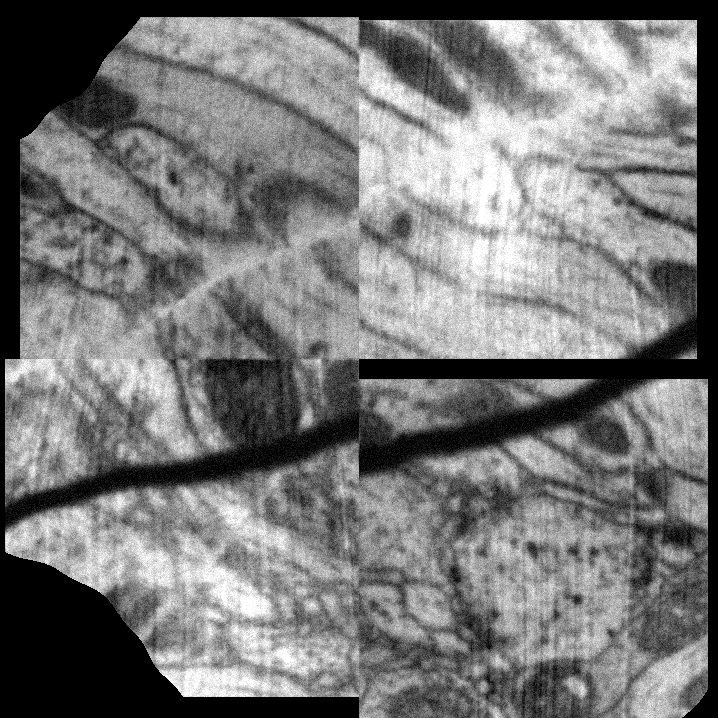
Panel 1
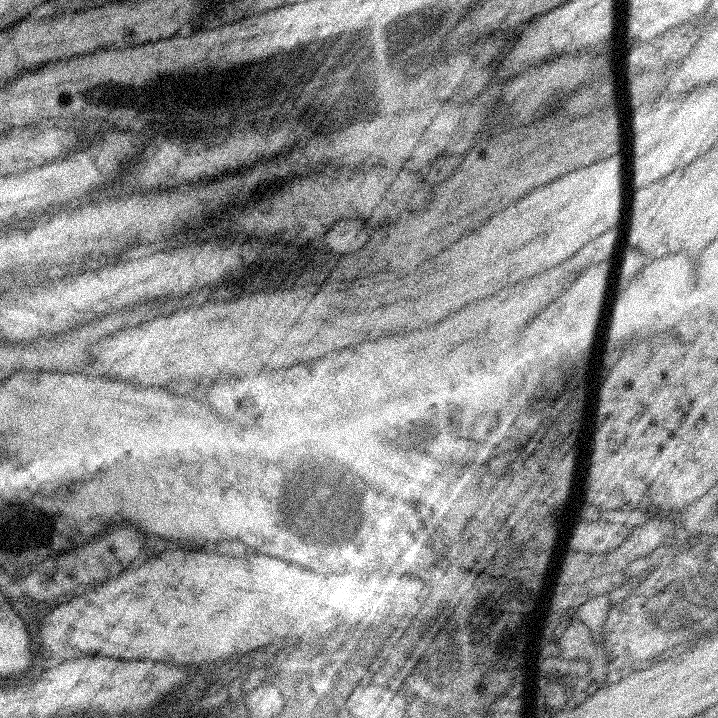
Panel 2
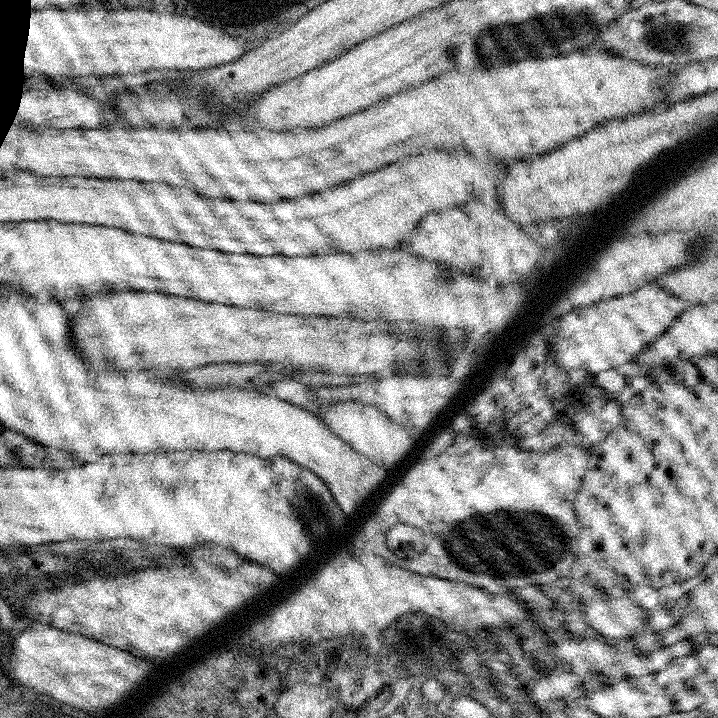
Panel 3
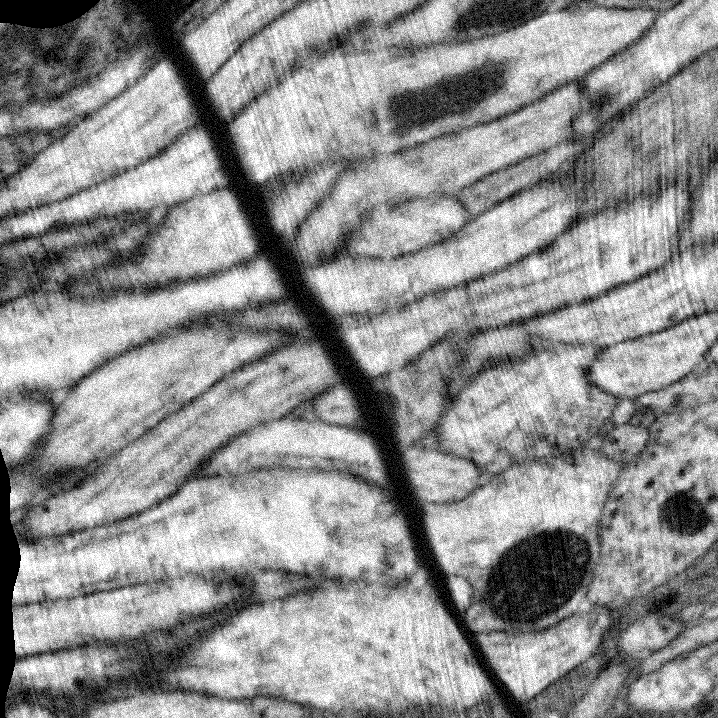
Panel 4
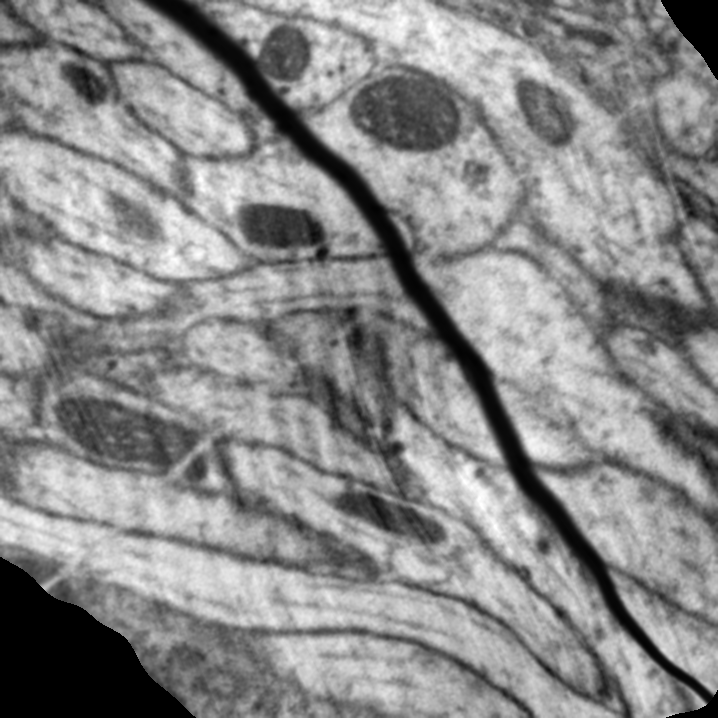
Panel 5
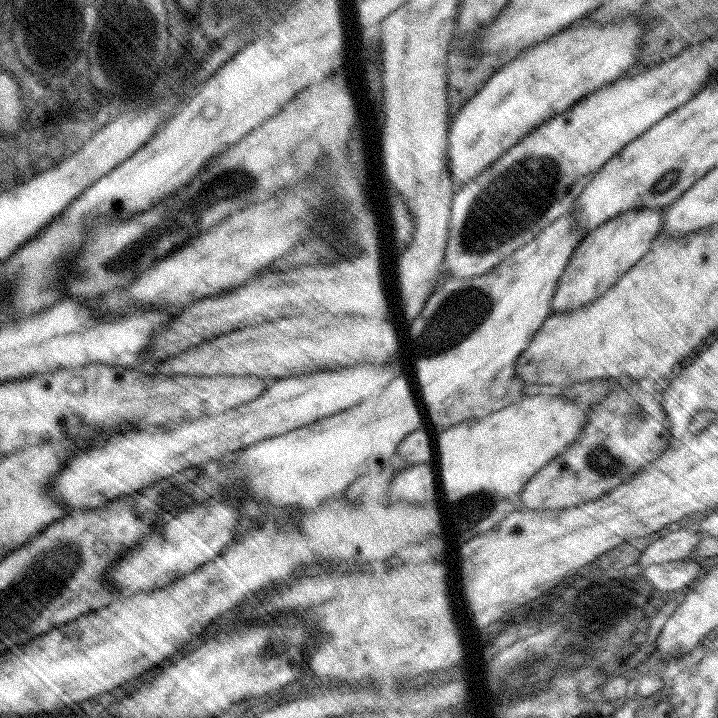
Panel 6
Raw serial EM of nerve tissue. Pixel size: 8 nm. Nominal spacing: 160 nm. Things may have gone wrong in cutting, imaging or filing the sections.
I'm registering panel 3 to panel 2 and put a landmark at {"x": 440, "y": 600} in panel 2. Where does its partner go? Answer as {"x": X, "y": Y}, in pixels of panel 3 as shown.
{"x": 357, "y": 593}

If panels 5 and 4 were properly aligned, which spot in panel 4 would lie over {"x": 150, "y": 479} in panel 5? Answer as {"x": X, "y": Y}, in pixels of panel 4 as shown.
{"x": 395, "y": 76}

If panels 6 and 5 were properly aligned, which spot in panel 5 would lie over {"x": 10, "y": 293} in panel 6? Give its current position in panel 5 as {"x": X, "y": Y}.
{"x": 527, "y": 610}

